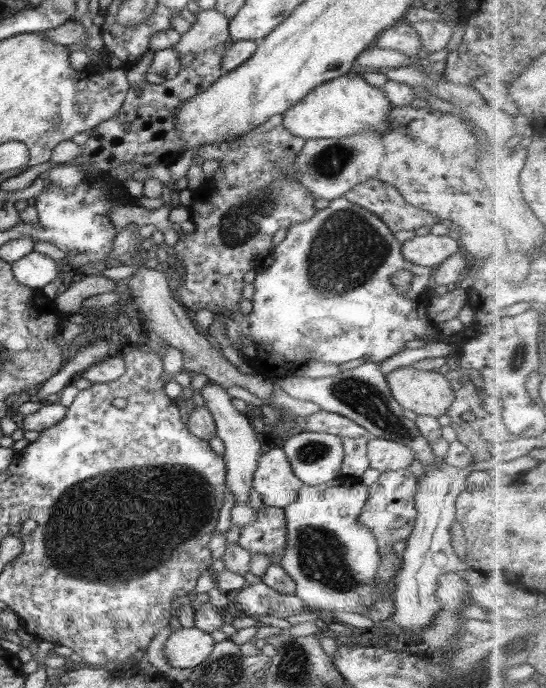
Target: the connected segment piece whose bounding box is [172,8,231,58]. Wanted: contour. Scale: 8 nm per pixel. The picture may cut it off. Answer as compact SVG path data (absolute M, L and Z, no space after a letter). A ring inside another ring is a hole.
M216 8L202 10L198 12L196 22L181 35L180 42L172 46L180 58L188 53L198 54L214 49L216 45L231 40L228 17Z

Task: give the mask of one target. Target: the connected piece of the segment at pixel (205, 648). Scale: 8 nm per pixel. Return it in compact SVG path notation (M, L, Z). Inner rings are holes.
M181 627L164 644L164 656L174 668L194 668L208 659L214 650L210 633L196 627Z

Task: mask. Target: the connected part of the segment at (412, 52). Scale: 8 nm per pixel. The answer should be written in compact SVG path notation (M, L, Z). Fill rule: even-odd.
M398 22L380 33L374 42L374 46L383 49L397 50L409 57L416 57L422 48L420 35L408 22Z

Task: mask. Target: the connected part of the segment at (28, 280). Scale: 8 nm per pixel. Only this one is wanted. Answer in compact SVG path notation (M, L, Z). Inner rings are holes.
M36 251L11 263L11 269L19 284L36 290L50 284L58 273L57 261Z

